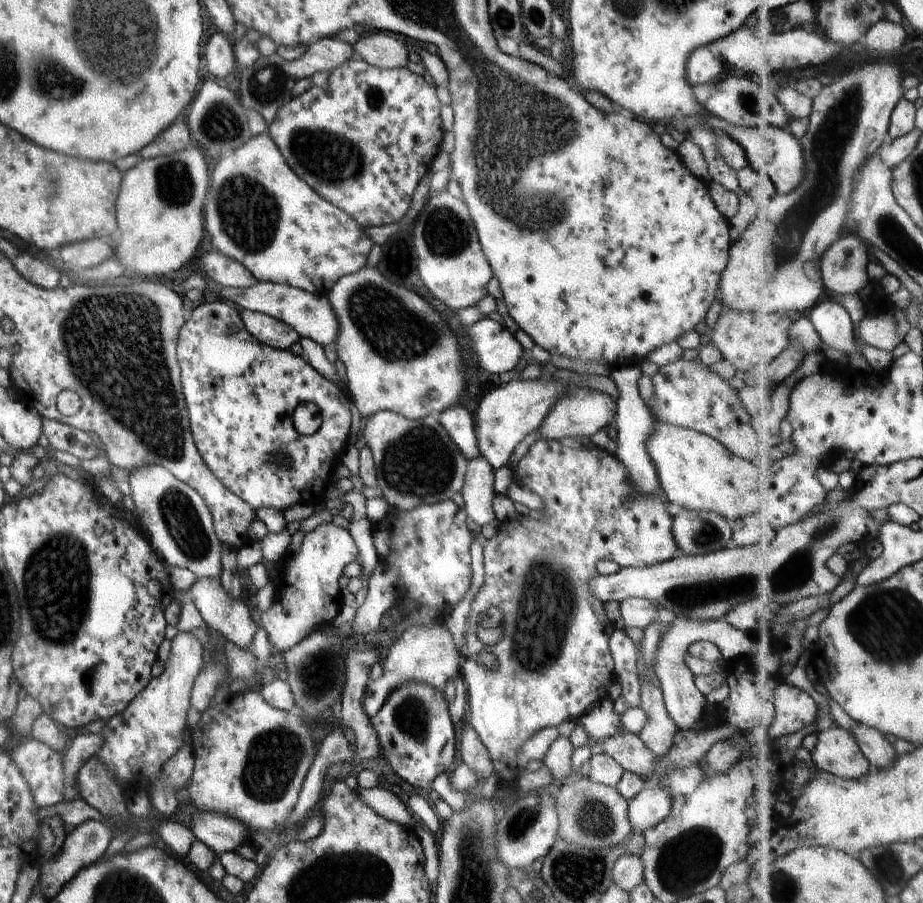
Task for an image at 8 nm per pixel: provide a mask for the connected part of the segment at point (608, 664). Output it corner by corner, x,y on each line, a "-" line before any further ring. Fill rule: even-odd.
538,439
533,445
530,445
525,456
513,467
516,482
524,487
528,487
533,493
538,494
544,501
544,509
542,514
549,517
549,520
536,521
529,518
526,513
520,513
514,521
505,521
496,536
488,539
488,544
483,546
484,556
484,582
479,588
479,592
471,603
471,611
467,618
466,634
467,640
465,648
468,656
460,660
460,676
466,686
468,699
467,705
467,721
474,727
478,738
487,748
490,759
492,759
493,772
500,778
500,786
496,788
493,794
494,800
501,807
509,807
516,802
519,793
515,791
515,787
519,779
526,772
526,768
522,768
517,764
517,756
523,747
523,744
531,738
531,736
540,729
546,727
557,727
564,721
575,721
584,714
584,710
598,700
606,699
609,696
609,688
612,683
616,682
615,664
609,647
609,638
615,629
615,624
608,619
604,604
589,593
587,582
597,570
595,564
599,560
614,561
621,567
647,567
664,561
680,557
683,552
673,539
673,518
668,510
668,504
664,502
664,496
661,495
643,495
638,493
633,484
627,477
627,469
621,462
611,454
603,451
599,447
592,445
583,447
581,445
548,439
-
488,650
496,657
497,665
491,669
485,669
475,661
477,655
482,651

